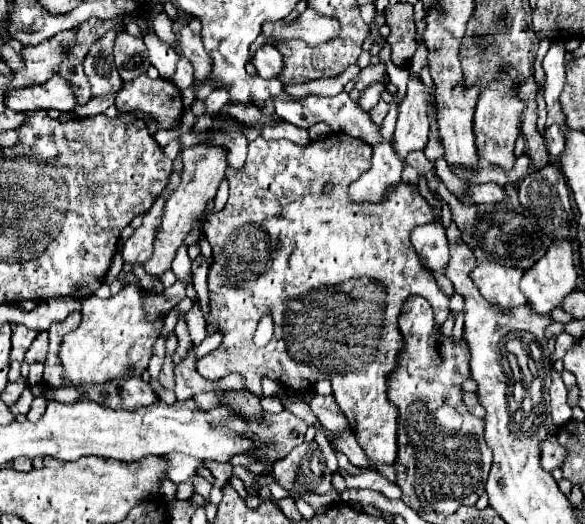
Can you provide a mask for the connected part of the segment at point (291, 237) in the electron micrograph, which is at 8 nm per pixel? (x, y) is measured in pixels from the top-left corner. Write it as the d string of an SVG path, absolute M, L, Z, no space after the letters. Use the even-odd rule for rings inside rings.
M331 133L323 139L311 141L309 145L295 145L291 141L267 141L263 137L257 137L253 141L249 141L249 153L245 159L245 165L241 169L227 169L227 181L229 181L229 201L225 205L223 211L213 213L207 217L207 221L203 223L203 233L207 237L207 241L211 243L213 249L213 263L209 267L209 279L207 279L207 287L209 287L209 315L207 321L213 323L217 321L217 331L223 333L223 341L219 345L219 349L211 351L209 355L205 355L203 359L197 361L197 371L201 377L217 381L223 379L231 373L239 373L243 377L243 389L259 395L259 399L263 397L263 389L261 389L261 379L269 377L275 383L281 383L283 387L287 387L289 391L295 393L303 393L303 391L311 391L311 385L319 379L327 379L333 387L333 397L337 401L337 405L341 407L341 411L345 413L345 417L349 419L349 427L355 433L359 445L363 447L365 455L371 459L373 465L393 465L395 457L397 457L397 407L389 401L387 397L387 377L389 373L397 367L399 355L403 351L403 335L399 331L397 325L397 317L401 313L403 301L409 295L423 295L435 313L435 323L441 325L447 317L449 317L449 297L441 293L441 289L437 287L433 275L429 269L425 269L409 241L409 233L415 225L423 225L423 223L433 223L433 209L429 207L429 203L419 195L417 189L413 189L411 185L400 181L397 187L389 190L388 200L381 203L355 203L347 197L347 189L349 185L359 179L367 169L371 167L373 149L371 145L363 143L361 139L355 137L345 137L343 133ZM325 187L331 187L329 191L325 191ZM263 315L271 315L273 323L275 323L275 331L273 331L273 339L257 349L253 343L253 333L255 327L259 323L259 319Z

